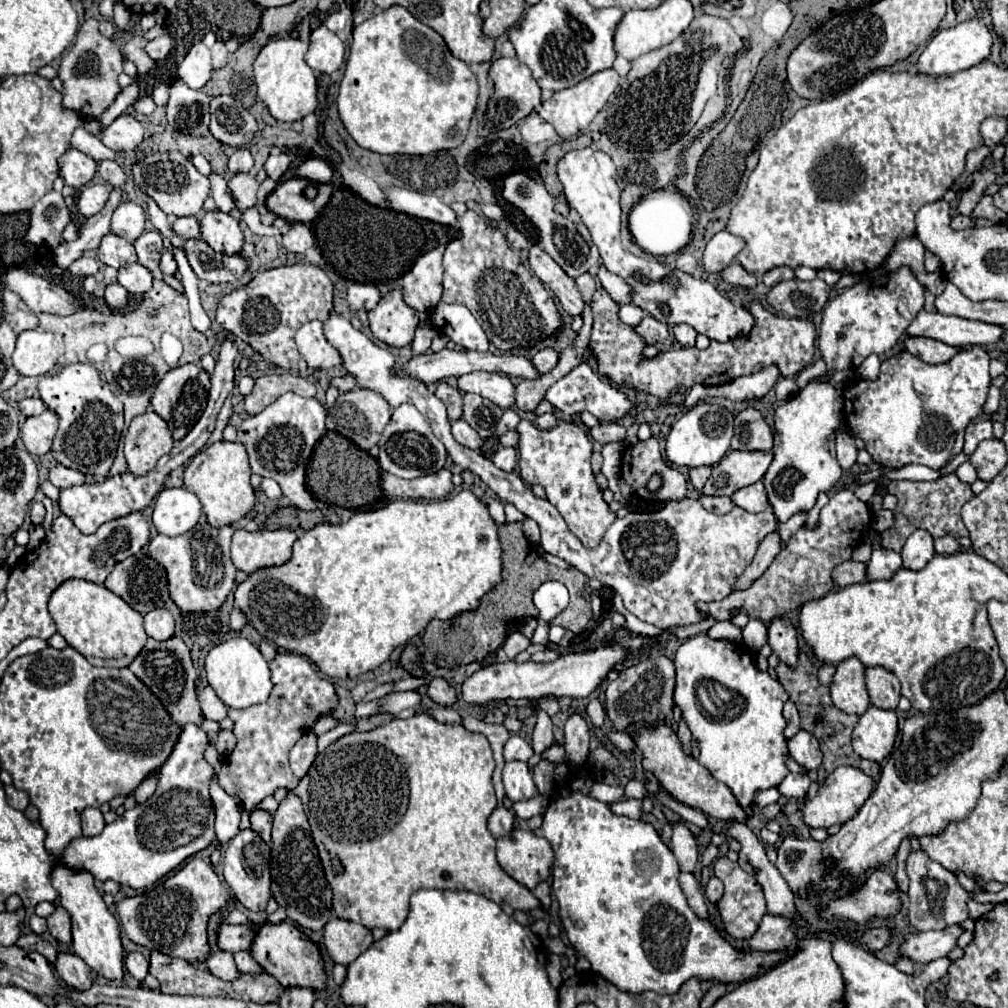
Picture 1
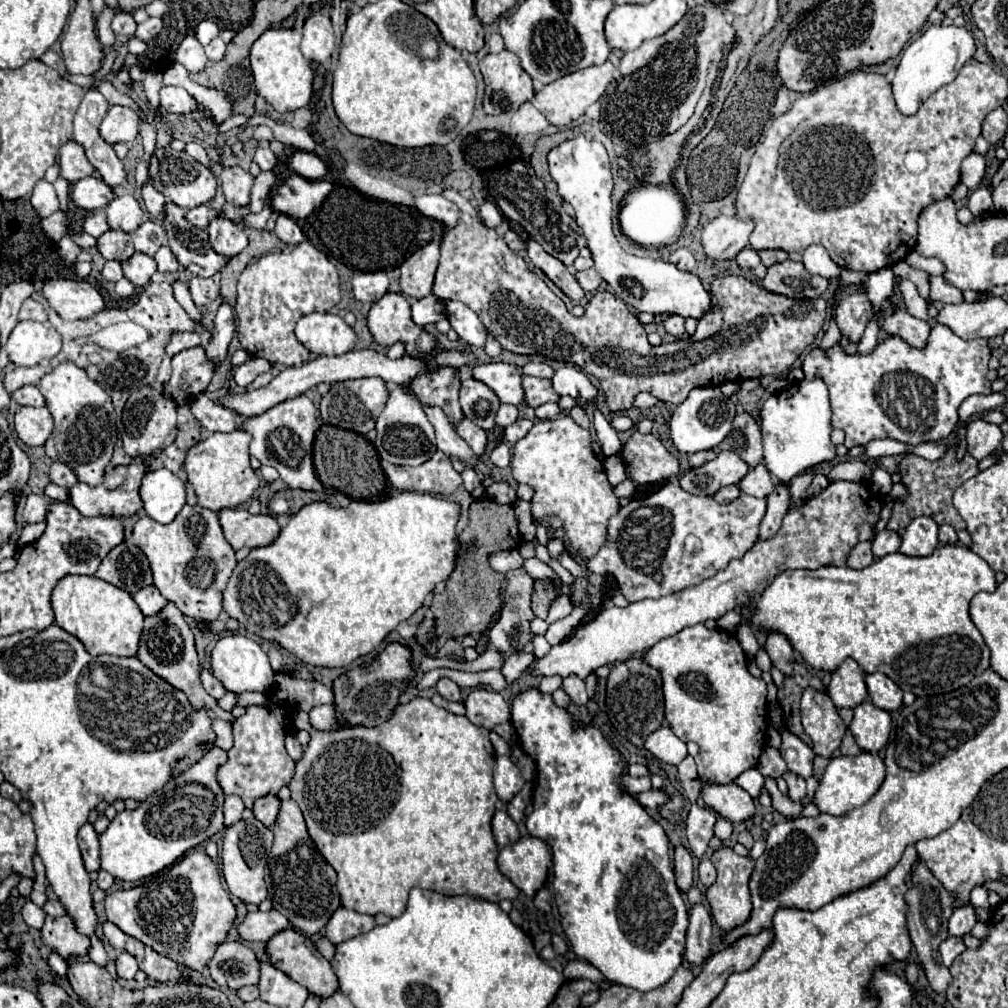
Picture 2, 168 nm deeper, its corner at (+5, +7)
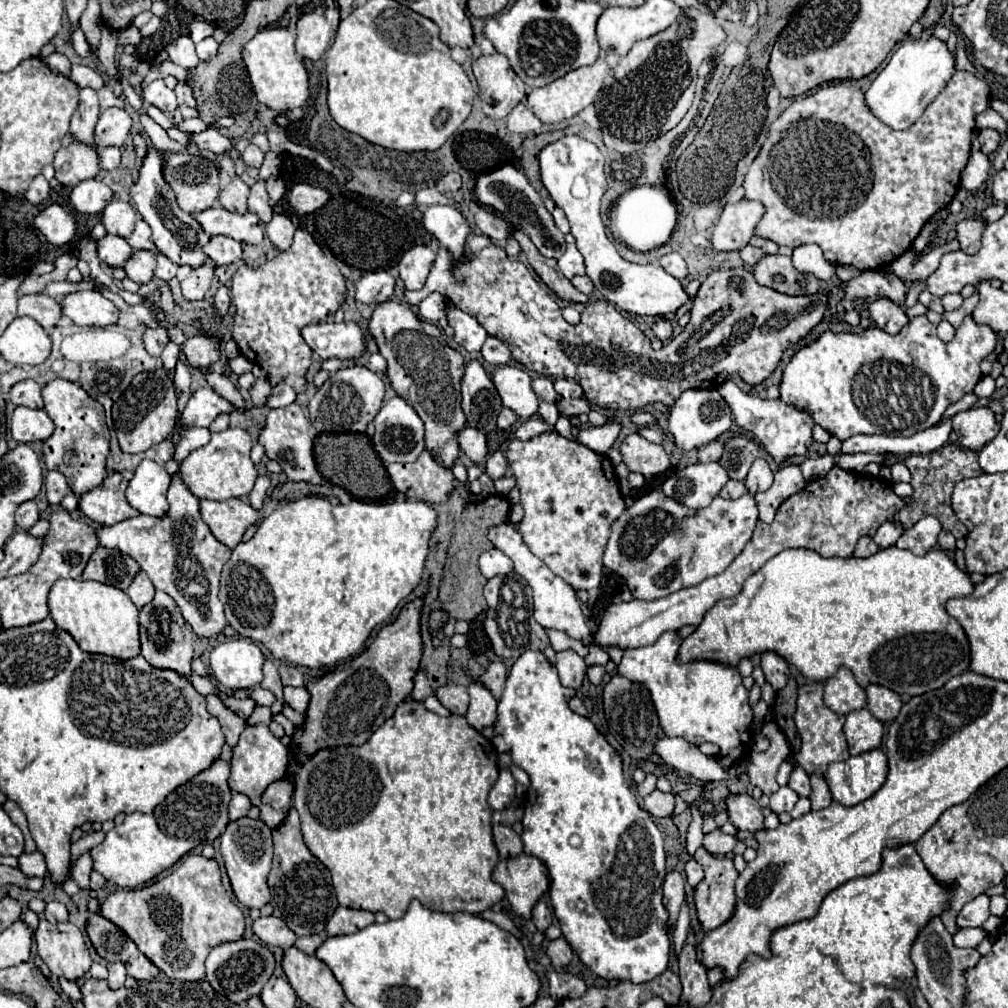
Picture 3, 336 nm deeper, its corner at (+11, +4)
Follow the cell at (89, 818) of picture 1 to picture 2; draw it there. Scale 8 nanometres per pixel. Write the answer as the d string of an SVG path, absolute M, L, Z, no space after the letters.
M86 822L80 830L78 830L78 842L80 842L80 850L82 850L82 858L84 858L84 866L88 872L98 870L100 868L100 858L98 858L98 834L94 830L94 826L90 822Z

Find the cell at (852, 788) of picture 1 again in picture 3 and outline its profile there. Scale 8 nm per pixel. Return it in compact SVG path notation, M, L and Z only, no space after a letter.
M872 749L832 763L826 773L826 783L834 801L850 807L872 797L886 781L886 775L888 757L884 749Z

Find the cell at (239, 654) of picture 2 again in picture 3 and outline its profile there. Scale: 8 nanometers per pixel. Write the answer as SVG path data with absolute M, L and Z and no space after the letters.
M228 639L212 649L210 667L226 689L250 689L262 681L264 653L252 639Z

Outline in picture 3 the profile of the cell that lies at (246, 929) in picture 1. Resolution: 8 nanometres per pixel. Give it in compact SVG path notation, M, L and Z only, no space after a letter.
M260 917L260 919L254 921L252 929L266 945L290 949L296 941L294 931L278 917Z

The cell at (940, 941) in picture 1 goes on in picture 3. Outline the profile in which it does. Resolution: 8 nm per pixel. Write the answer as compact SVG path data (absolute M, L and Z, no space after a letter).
M978 895L974 901L964 905L962 913L958 915L958 925L960 927L980 927L988 917L990 917L990 897L988 895Z

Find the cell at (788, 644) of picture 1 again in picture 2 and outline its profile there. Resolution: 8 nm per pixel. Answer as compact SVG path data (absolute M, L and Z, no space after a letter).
M770 632L764 648L766 648L772 664L782 674L790 676L792 674L792 654L794 654L794 648L792 648L790 640L784 634L780 634L780 632Z

